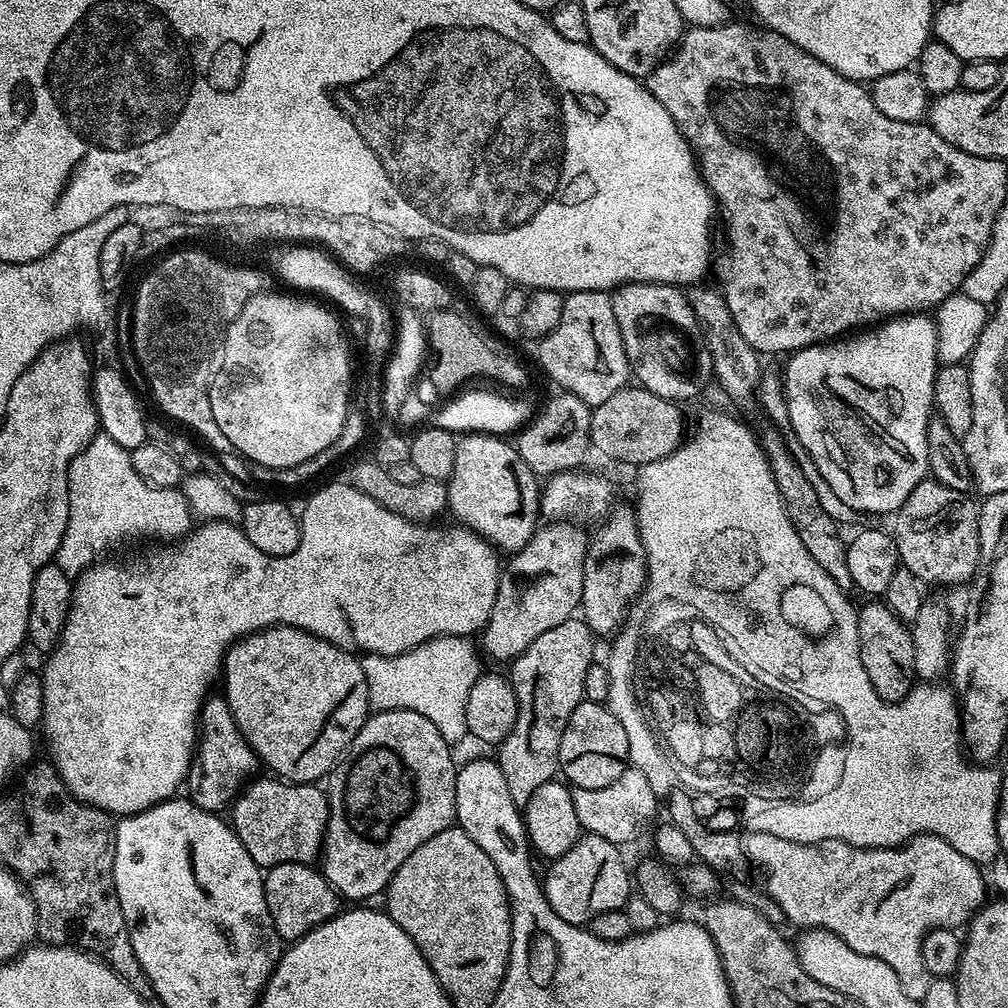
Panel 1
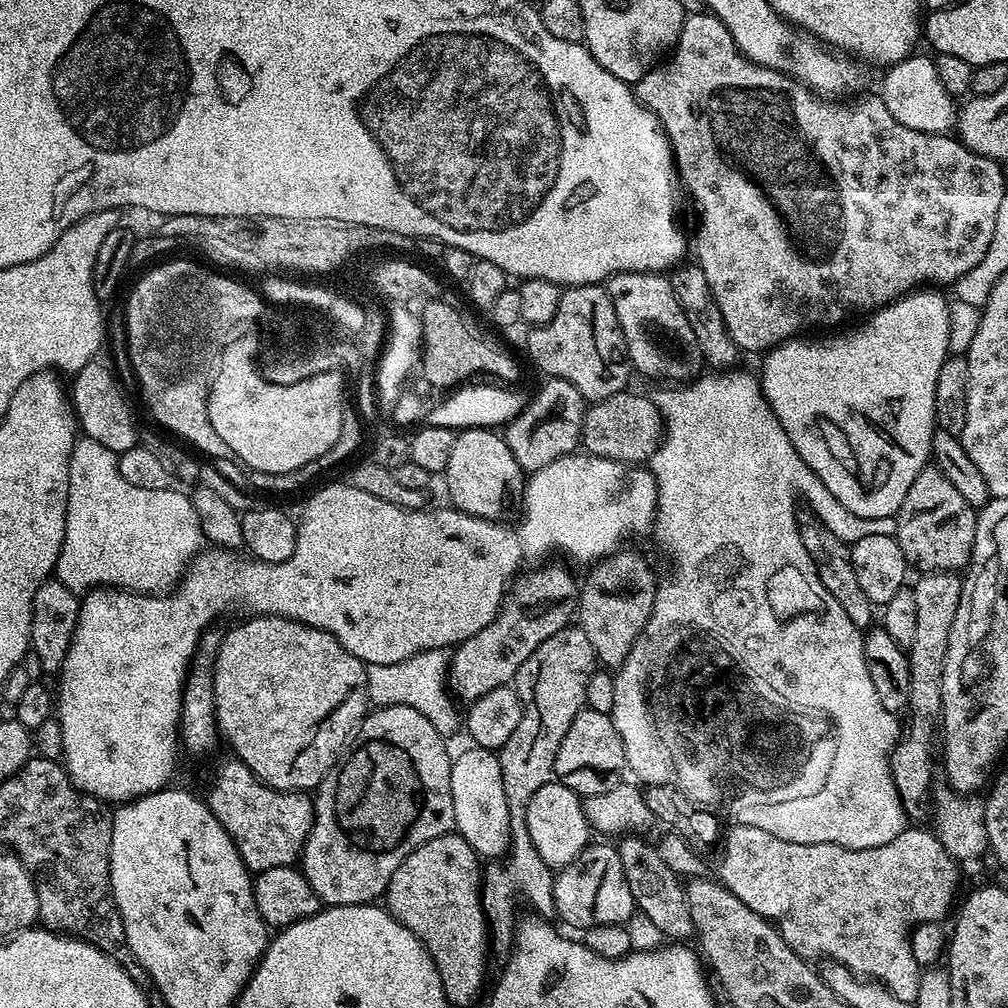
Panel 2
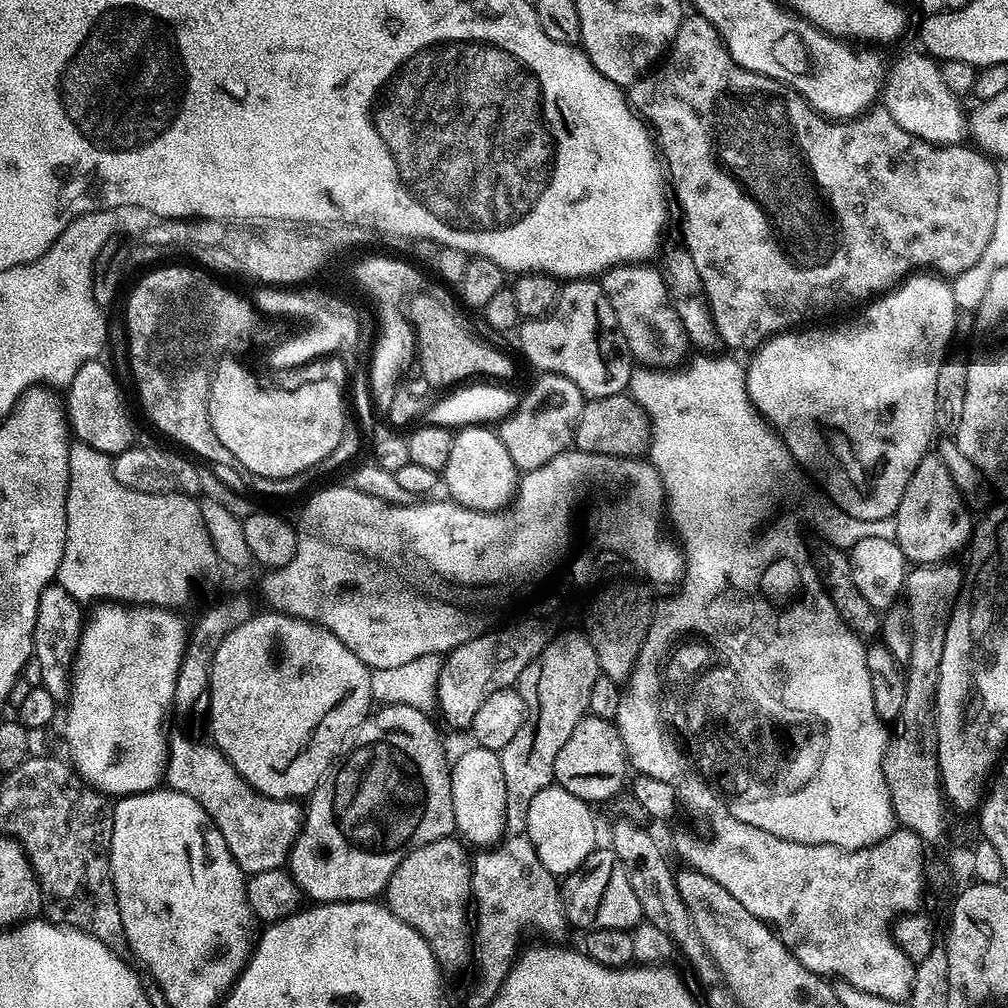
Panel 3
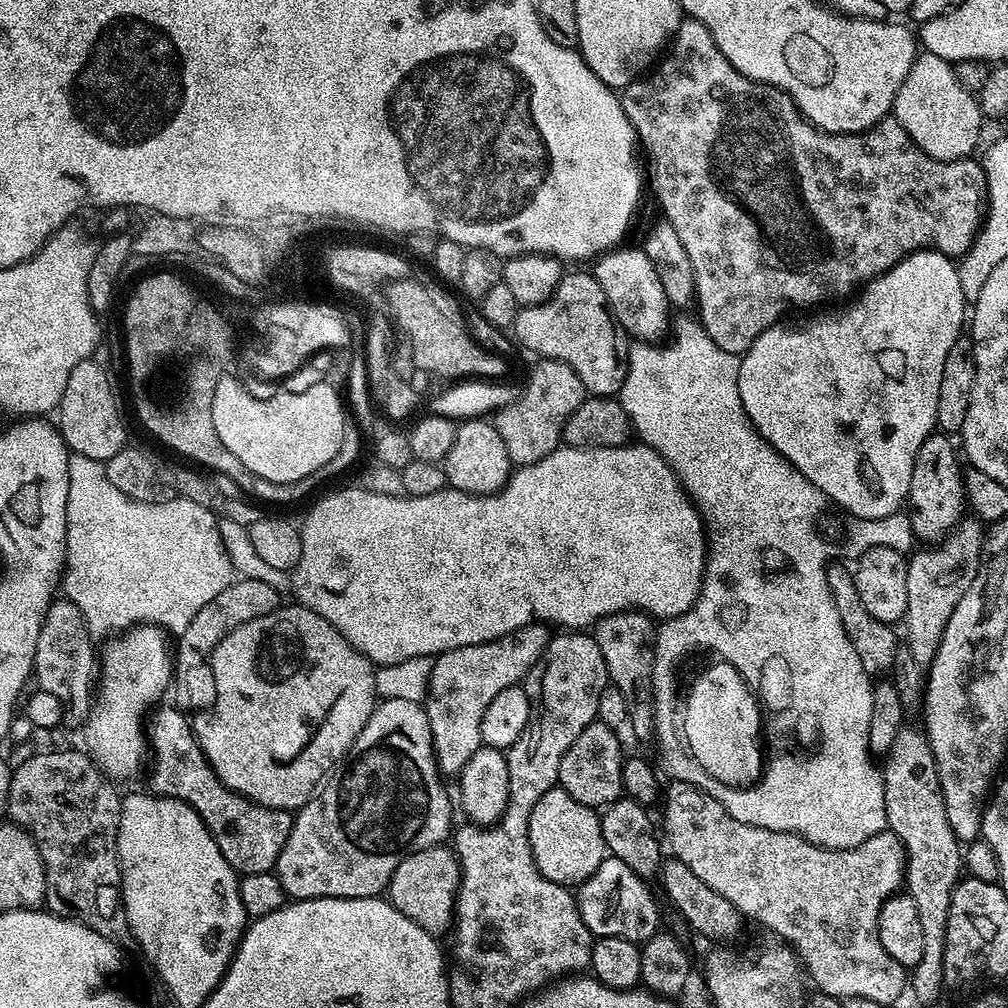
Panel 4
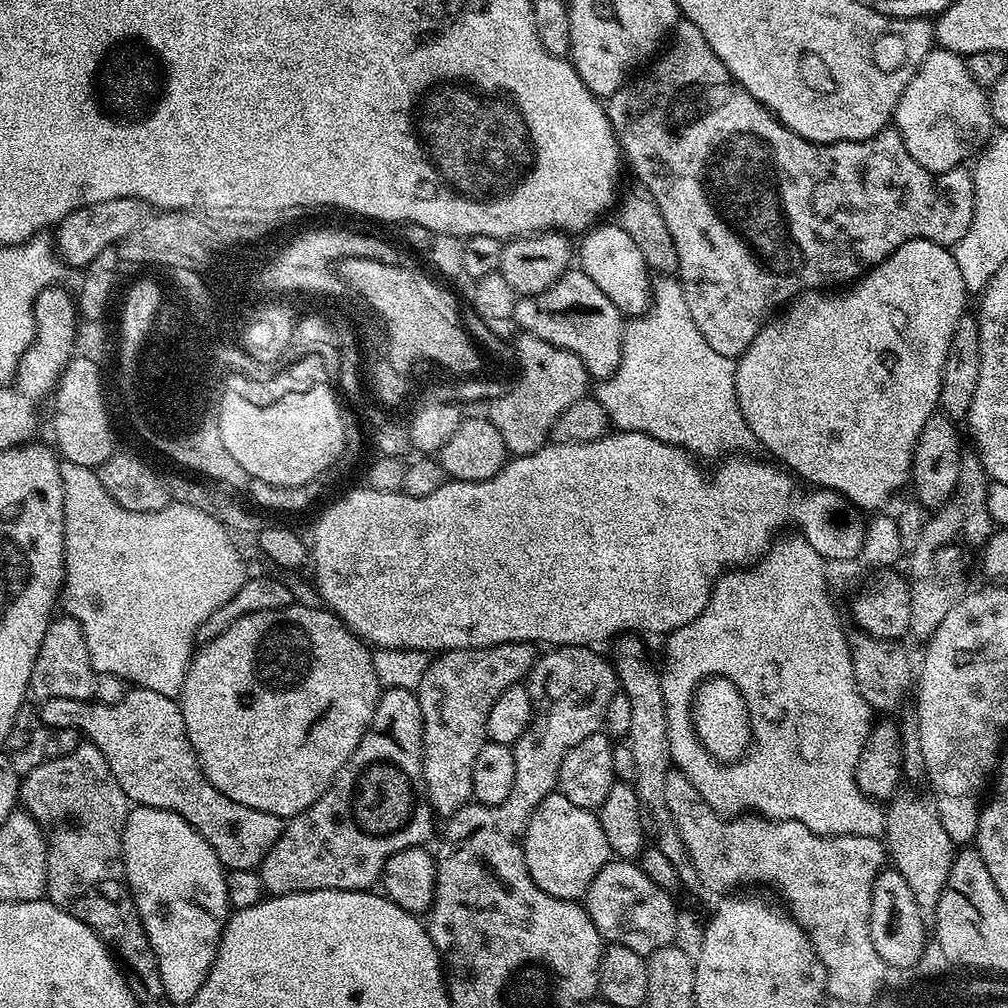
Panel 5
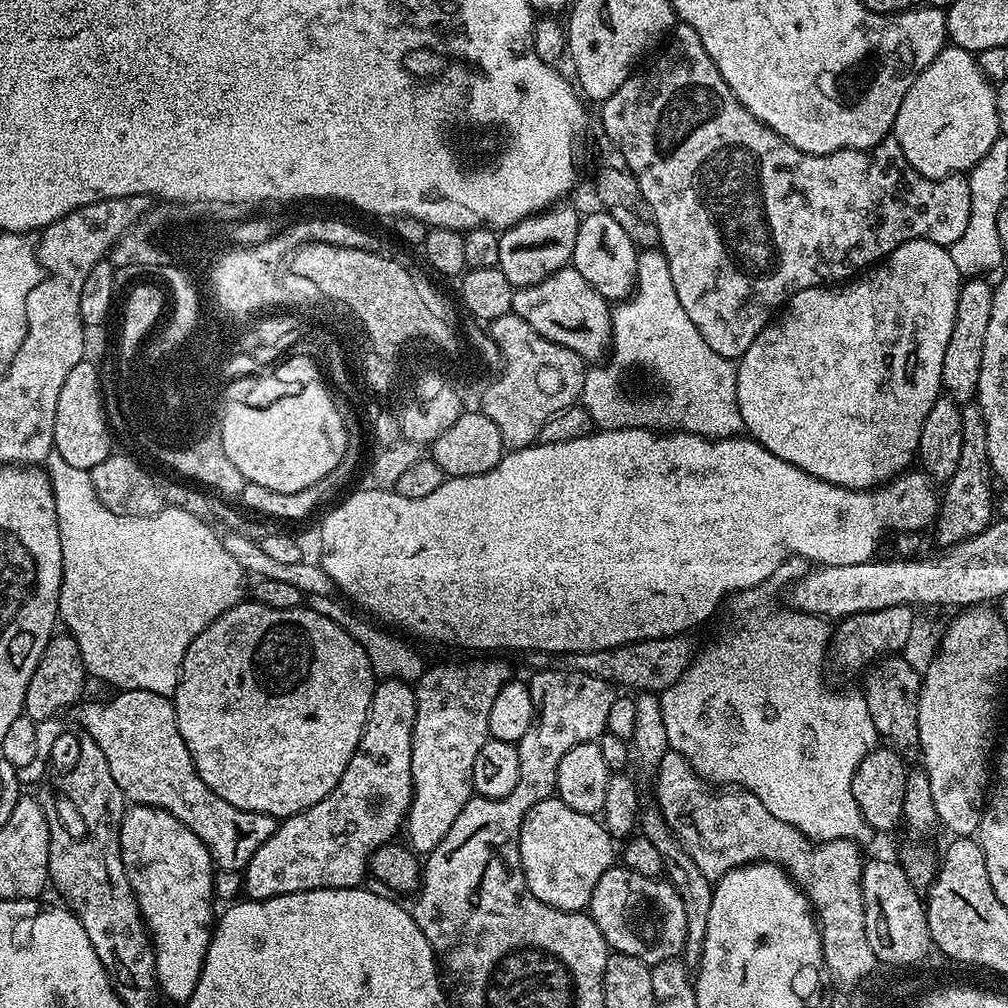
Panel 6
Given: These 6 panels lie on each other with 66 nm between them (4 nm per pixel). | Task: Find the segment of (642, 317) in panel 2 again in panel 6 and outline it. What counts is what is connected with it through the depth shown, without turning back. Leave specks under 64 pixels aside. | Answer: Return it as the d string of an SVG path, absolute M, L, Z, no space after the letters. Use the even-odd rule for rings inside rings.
M595 211L581 219L578 226L578 239L574 242L571 267L576 268L578 274L582 274L582 278L586 278L586 282L590 282L590 286L594 286L594 290L598 290L598 294L602 294L605 300L609 302L626 300L632 295L633 288L636 287L638 246L628 237L626 230L622 230L622 226L618 226L618 222L614 222L614 218L610 218L608 212Z

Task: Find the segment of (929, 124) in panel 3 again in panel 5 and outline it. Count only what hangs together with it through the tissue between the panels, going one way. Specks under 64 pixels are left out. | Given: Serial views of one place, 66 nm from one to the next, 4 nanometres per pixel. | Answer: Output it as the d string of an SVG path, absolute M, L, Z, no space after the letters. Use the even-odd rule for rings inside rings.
M939 46L933 47L932 51L926 54L922 66L918 66L906 90L902 90L902 98L896 107L894 127L900 131L902 142L906 142L906 150L910 150L910 158L914 158L918 166L935 173L961 167L968 155L969 159L977 149L987 144L988 137L994 131L987 91L970 78L963 56Z

